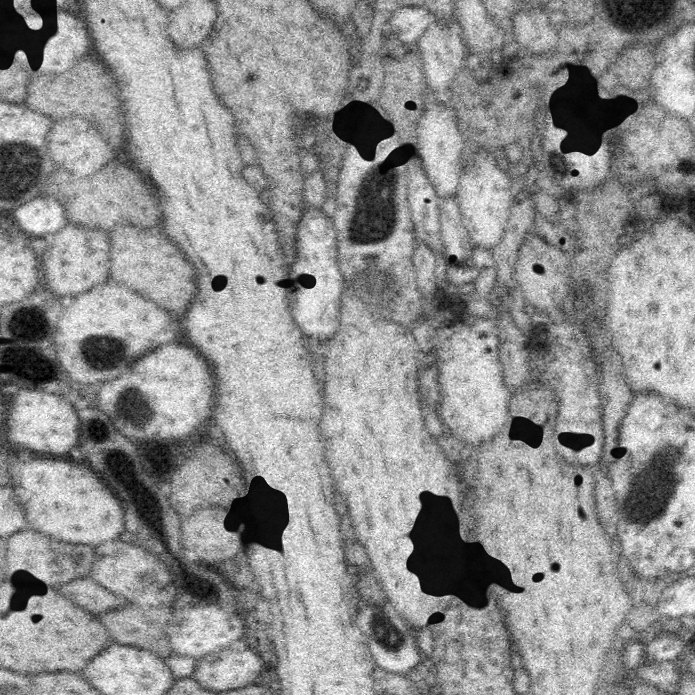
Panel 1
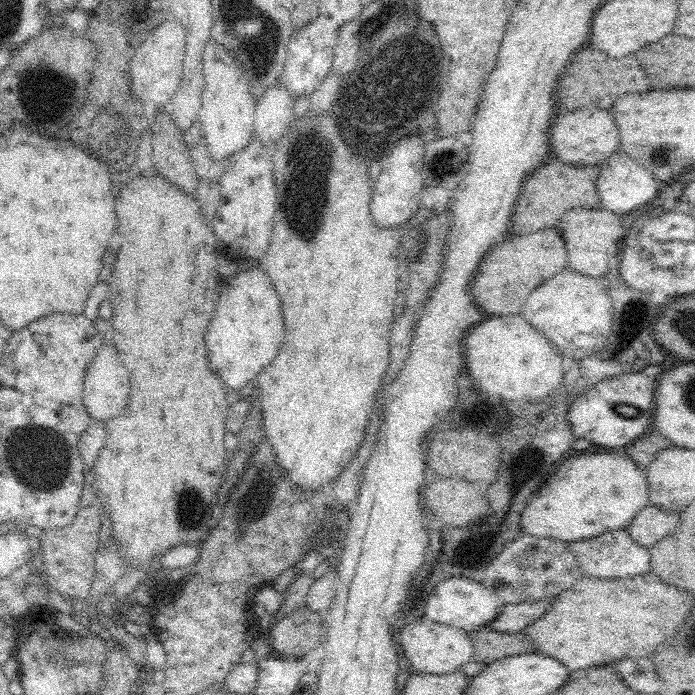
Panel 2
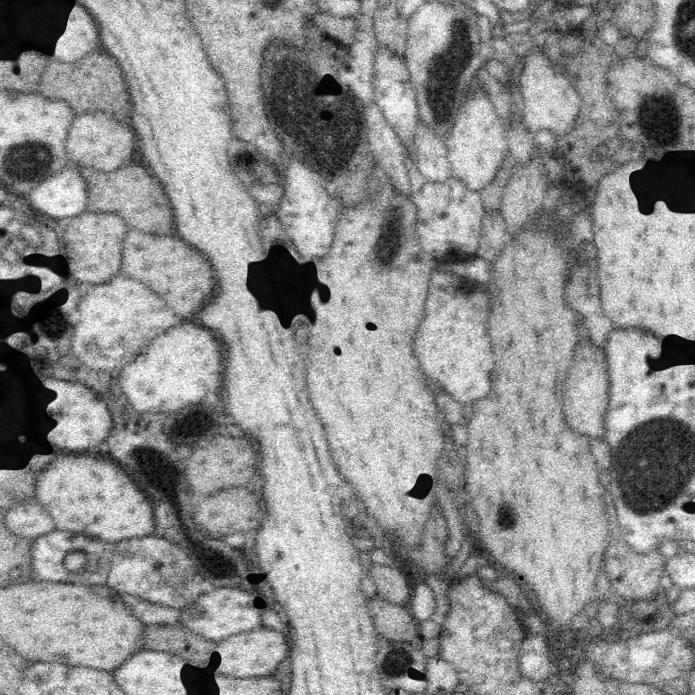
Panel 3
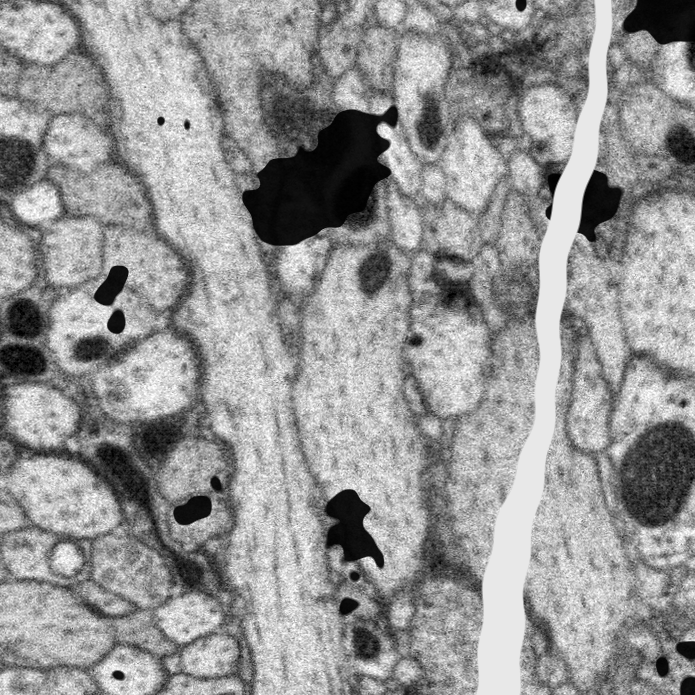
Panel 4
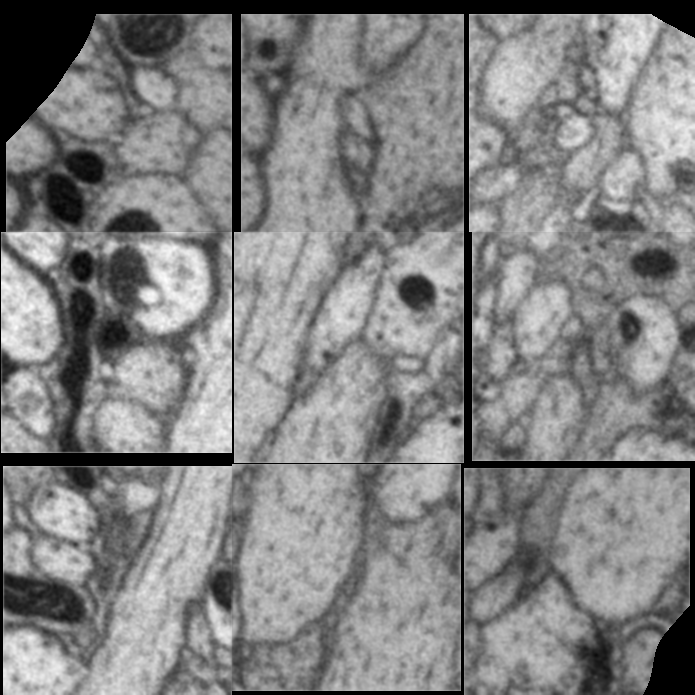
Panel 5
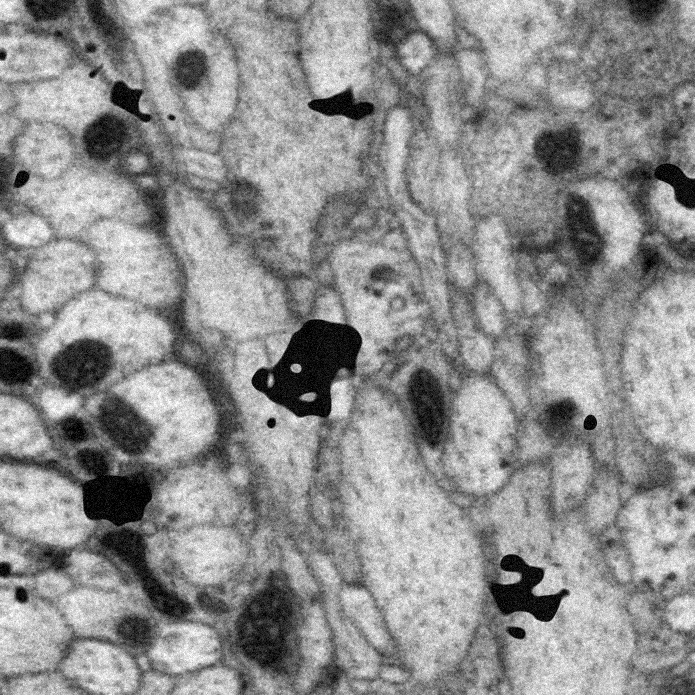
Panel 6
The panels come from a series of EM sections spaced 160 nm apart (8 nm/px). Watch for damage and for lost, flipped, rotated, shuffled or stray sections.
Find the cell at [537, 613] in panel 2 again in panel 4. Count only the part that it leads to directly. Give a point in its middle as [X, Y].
[91, 593]

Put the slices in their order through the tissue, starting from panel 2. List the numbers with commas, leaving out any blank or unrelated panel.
2, 3, 4, 1, 5, 6

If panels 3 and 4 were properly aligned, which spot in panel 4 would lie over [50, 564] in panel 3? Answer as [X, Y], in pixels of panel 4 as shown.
[40, 562]

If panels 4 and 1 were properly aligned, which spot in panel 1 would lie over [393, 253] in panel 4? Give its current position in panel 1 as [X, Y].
[401, 254]

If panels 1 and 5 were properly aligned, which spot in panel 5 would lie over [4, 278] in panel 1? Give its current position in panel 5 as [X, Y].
[101, 118]

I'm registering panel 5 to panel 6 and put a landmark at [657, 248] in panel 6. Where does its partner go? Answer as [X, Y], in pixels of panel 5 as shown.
[671, 427]

